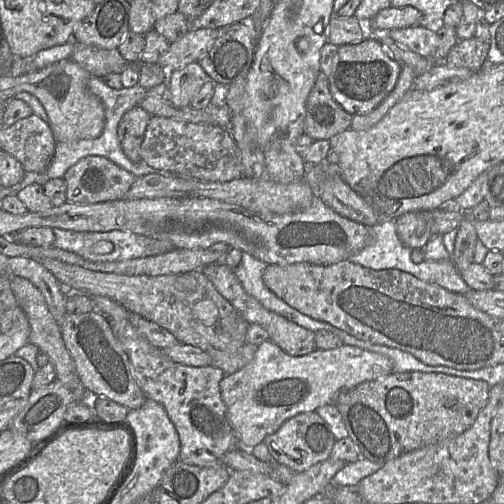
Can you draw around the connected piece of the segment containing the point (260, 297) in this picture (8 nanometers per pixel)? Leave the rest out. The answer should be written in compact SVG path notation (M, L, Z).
M242 253L241 259L233 272L244 290L267 310L313 332L320 330L320 328L328 331L329 327L333 327L329 323L315 320L300 313L271 292L263 282L263 274L267 266L266 263L250 254Z

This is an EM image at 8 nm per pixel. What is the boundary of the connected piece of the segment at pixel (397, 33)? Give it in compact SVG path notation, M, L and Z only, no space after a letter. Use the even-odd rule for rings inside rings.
M422 25L391 30L389 36L397 43L428 59L434 58L439 44L437 33Z

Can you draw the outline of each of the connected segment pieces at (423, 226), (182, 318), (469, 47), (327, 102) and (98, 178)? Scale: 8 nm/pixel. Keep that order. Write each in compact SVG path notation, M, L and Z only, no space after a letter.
M408 212L395 220L399 240L410 249L421 249L433 234L422 213Z
M54 259L38 261L49 270L66 289L85 293L89 296L108 297L127 310L155 322L175 336L178 342L197 347L211 358L211 366L220 368L225 375L232 374L249 364L258 346L246 341L248 323L236 309L222 297L202 271L161 276L126 276L114 273L94 272L82 267L63 263Z
M476 37L459 40L448 53L445 63L479 71L487 64L489 49L490 41L482 41Z
M320 71L306 102L304 134L314 140L330 140L350 129L352 117L334 100L328 76Z
M86 156L64 175L67 202L96 204L122 199L136 177L103 156Z

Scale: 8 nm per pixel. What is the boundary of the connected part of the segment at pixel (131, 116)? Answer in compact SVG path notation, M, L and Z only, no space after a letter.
M141 106L127 111L119 122L117 134L125 155L140 162L140 147L151 116Z

